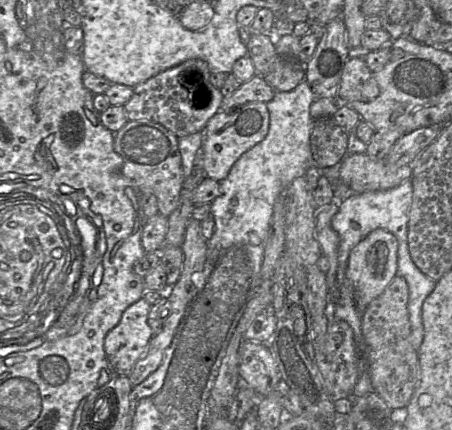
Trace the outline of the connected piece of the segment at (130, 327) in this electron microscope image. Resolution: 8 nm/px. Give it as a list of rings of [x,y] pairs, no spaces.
[[[143,298],[130,305],[104,340],[107,360],[118,376],[128,376],[153,336],[148,325],[151,305]]]

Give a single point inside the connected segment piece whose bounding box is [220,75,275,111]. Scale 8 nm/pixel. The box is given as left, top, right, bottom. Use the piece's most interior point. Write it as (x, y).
(256, 89)

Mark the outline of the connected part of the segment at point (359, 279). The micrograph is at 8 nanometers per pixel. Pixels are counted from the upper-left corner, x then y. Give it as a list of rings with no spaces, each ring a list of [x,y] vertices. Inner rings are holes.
[[[376,229],[362,239],[350,252],[346,269],[346,279],[352,285],[355,303],[364,311],[371,302],[383,293],[397,275],[397,238],[385,229]]]

